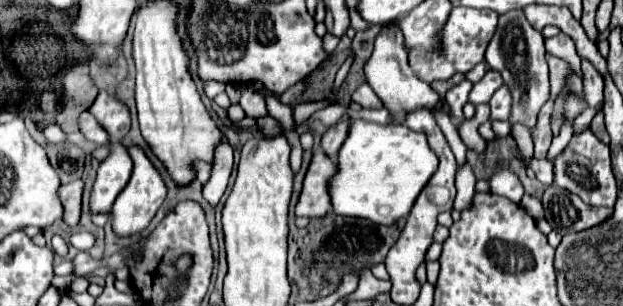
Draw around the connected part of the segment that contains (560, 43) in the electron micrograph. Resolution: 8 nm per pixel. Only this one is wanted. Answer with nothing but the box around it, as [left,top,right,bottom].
[545,33,583,77]

